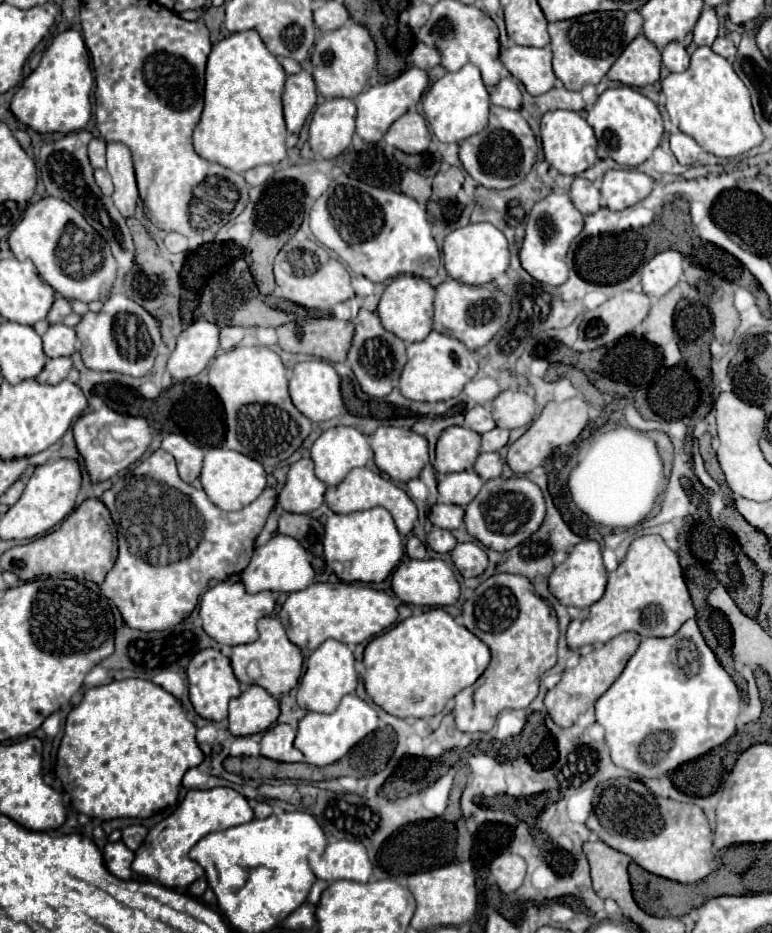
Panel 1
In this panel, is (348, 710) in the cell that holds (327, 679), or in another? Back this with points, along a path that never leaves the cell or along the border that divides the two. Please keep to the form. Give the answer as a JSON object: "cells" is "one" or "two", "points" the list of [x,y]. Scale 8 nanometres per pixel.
{"cells":"two","points":[[307,711],[331,714],[338,709],[344,696],[352,694]]}

